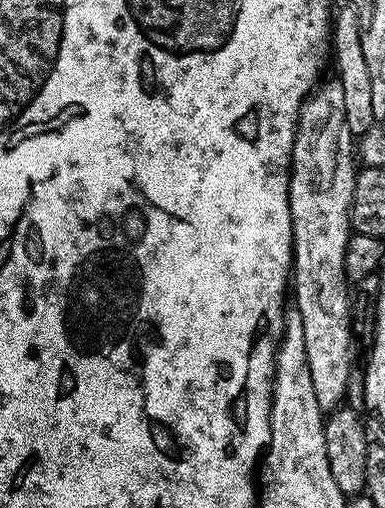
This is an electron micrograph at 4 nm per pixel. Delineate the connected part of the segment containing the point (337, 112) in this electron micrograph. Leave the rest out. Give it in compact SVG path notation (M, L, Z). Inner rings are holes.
M337 81L319 82L307 95L298 114L298 128L294 134L294 148L290 154L290 216L294 218L294 261L292 264L292 303L300 313L304 325L304 349L308 353L308 373L312 373L312 389L316 389L316 401L320 401L323 412L329 413L343 402L346 395L346 386L350 383L350 331L352 335L352 291L351 284L346 277L344 269L344 253L352 234L350 225L350 206L354 192L354 176L356 166L350 160L350 151L342 147L342 135L347 134L346 114L344 113L344 89Z

